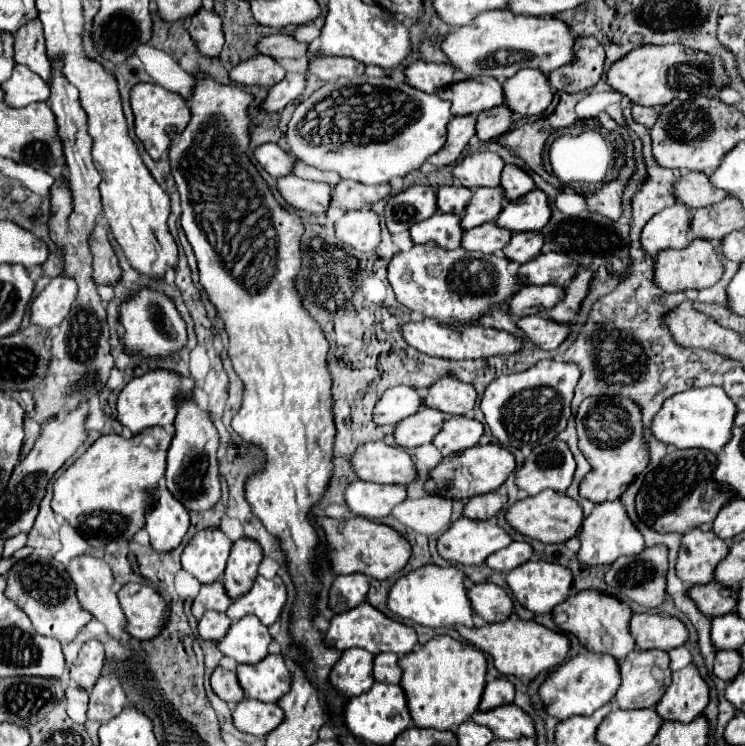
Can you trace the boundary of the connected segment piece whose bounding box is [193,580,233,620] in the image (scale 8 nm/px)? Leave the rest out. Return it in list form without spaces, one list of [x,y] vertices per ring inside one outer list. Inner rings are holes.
[[[213,582],[213,584],[203,584],[201,592],[197,594],[195,602],[193,602],[193,616],[199,620],[203,616],[203,612],[207,610],[219,610],[225,612],[229,608],[233,600],[227,596],[223,582]]]

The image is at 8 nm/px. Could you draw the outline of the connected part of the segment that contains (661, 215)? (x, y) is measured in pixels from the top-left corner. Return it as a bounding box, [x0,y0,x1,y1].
[641,202,691,256]

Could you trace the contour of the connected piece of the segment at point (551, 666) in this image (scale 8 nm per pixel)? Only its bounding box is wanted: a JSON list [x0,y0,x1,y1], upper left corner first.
[457,616,571,682]

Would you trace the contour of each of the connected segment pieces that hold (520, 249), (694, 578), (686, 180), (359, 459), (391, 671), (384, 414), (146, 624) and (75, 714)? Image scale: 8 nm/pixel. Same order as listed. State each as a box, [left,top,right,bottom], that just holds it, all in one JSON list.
[[503,232,543,264],[677,528,729,584],[675,172,727,210],[351,442,417,486],[373,654,403,684],[375,386,423,424],[117,584,171,640],[65,684,89,724]]

